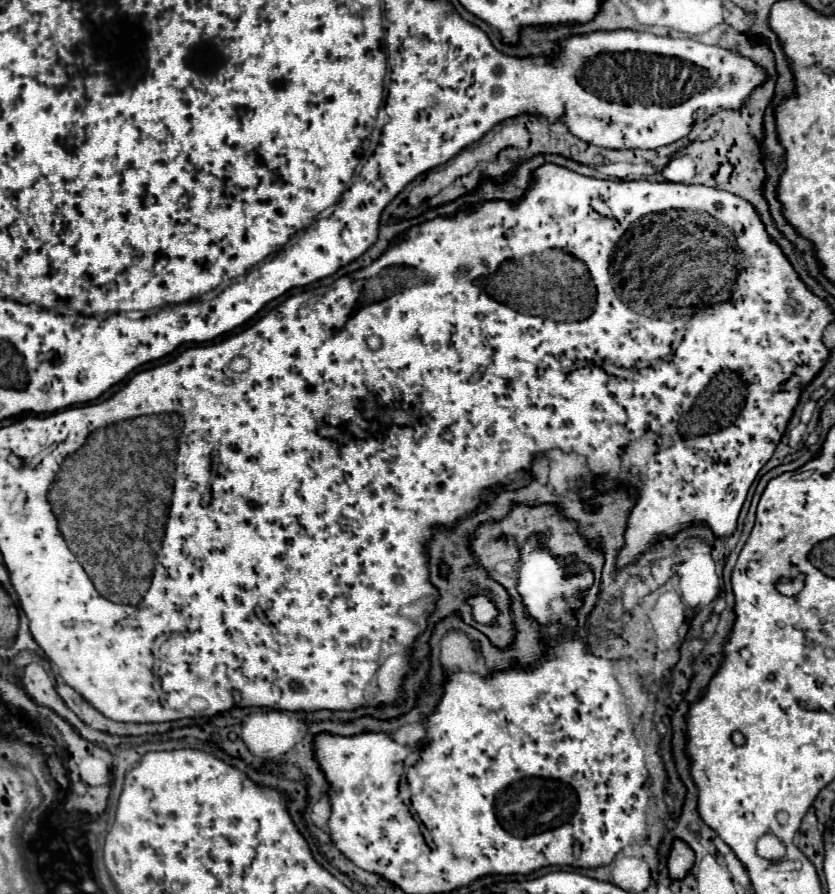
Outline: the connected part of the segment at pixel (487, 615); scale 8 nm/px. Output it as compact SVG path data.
M486 596L470 598L470 604L472 604L472 612L474 612L474 620L476 622L490 624L496 618L496 614L498 614L498 610L494 608L494 604Z

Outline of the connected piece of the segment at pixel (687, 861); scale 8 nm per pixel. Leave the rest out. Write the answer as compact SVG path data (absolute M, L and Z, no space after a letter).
M674 840L674 848L672 854L668 858L668 870L670 870L670 878L684 878L688 874L688 870L694 864L694 852L682 842L682 840Z

